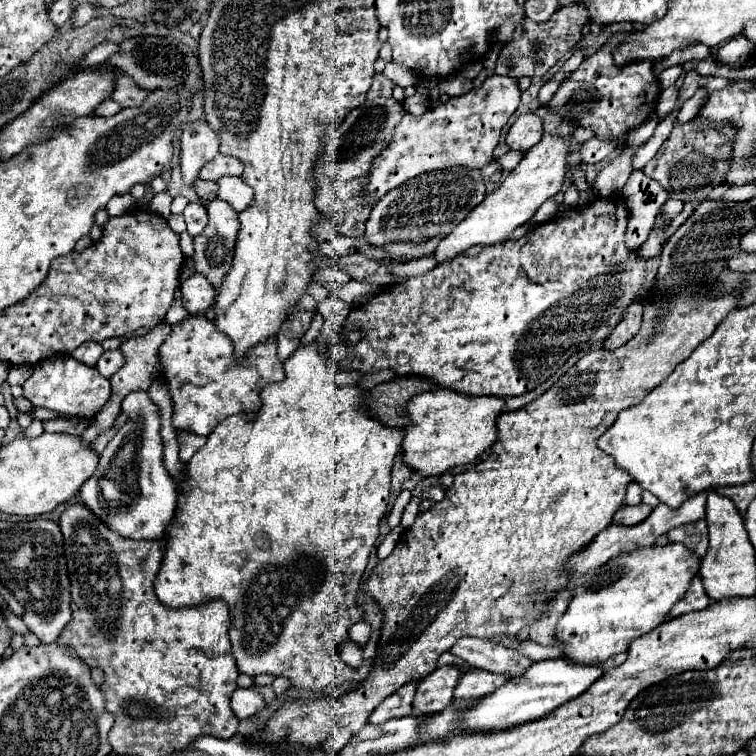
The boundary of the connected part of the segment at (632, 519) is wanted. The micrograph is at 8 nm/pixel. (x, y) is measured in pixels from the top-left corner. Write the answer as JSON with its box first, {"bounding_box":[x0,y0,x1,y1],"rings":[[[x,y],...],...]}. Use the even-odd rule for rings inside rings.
{"bounding_box":[613,503,651,525],"rings":[[[641,503],[641,505],[635,505],[635,507],[629,507],[629,505],[623,505],[615,515],[613,515],[613,523],[615,525],[637,525],[641,521],[645,521],[651,513],[651,507]]]}

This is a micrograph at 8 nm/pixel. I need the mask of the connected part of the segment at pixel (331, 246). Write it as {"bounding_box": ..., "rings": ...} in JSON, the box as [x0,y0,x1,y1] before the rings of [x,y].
{"bounding_box":[321,237,355,257],"rings":[[[341,237],[341,239],[333,239],[333,241],[323,243],[321,249],[323,249],[329,257],[343,257],[343,255],[355,251],[353,245],[355,245],[353,239],[345,239],[345,237]]]}

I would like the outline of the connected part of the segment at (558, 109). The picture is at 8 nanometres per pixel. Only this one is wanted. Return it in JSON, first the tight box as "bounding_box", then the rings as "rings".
{"bounding_box":[543,31,661,141],"rings":[[[627,31],[613,33],[593,55],[585,57],[583,63],[559,83],[551,101],[543,107],[549,113],[559,115],[565,123],[593,129],[595,137],[603,141],[623,139],[637,131],[655,113],[655,105],[661,95],[661,83],[653,71],[653,61],[649,59],[629,61],[621,67],[615,63],[613,53],[629,37],[631,33]]]}

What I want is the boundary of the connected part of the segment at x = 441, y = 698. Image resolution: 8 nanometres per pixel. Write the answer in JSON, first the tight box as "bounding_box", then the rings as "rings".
{"bounding_box":[413,665,463,713],"rings":[[[445,665],[421,679],[417,687],[417,697],[413,699],[413,713],[437,713],[451,705],[453,691],[463,675],[463,669],[457,665]]]}

